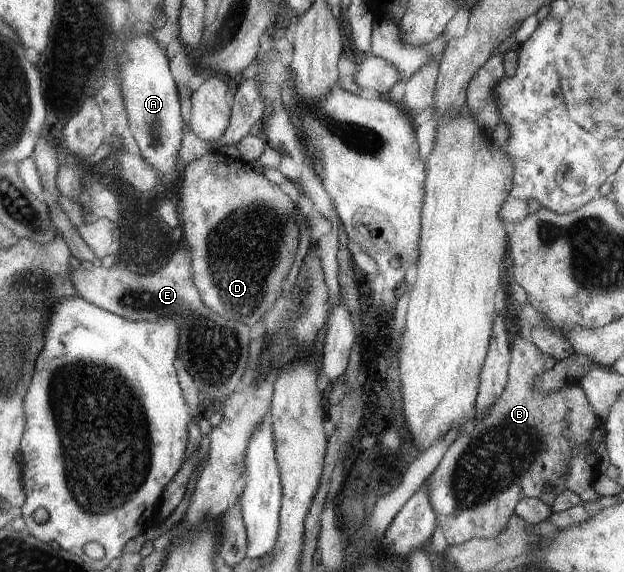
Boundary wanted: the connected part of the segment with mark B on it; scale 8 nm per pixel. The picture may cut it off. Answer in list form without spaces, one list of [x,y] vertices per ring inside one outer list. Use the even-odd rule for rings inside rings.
[[[519,335],[515,337],[513,345],[510,349],[510,363],[508,365],[508,381],[502,392],[497,396],[495,403],[488,409],[486,414],[481,418],[475,418],[474,415],[467,421],[465,429],[458,433],[455,441],[447,446],[441,461],[437,467],[428,475],[428,479],[423,485],[429,486],[429,501],[434,513],[437,514],[438,524],[444,533],[444,541],[447,546],[460,544],[461,542],[470,540],[471,538],[491,539],[496,538],[510,523],[514,520],[515,509],[519,509],[519,501],[527,501],[527,497],[540,499],[543,503],[551,506],[553,499],[557,493],[569,489],[577,494],[581,503],[584,501],[595,501],[599,497],[598,493],[593,488],[593,481],[597,480],[600,474],[599,471],[599,453],[584,454],[578,456],[575,454],[575,449],[579,449],[579,445],[587,445],[588,442],[595,443],[603,433],[603,419],[599,419],[591,409],[590,403],[587,401],[586,393],[583,391],[578,382],[568,382],[563,384],[555,392],[550,394],[542,394],[534,385],[533,378],[537,379],[536,375],[548,370],[552,367],[553,359],[551,356],[545,355],[542,350],[537,349],[535,345],[521,338]]]

